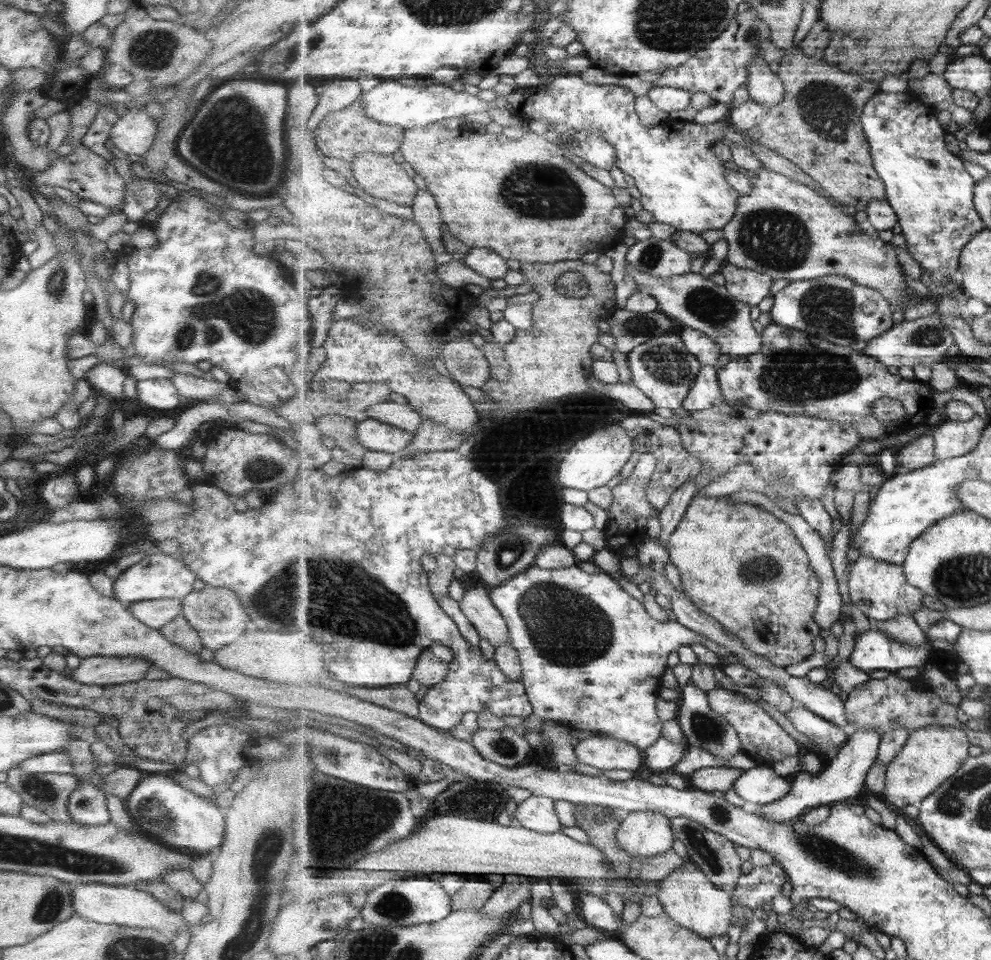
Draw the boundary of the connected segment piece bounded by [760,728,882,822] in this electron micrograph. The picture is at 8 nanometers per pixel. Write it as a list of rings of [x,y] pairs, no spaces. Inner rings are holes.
[[[857,730],[851,732],[850,739],[840,747],[836,757],[832,758],[825,768],[817,774],[799,771],[796,774],[791,792],[782,800],[762,805],[760,814],[763,818],[772,822],[791,822],[800,819],[808,809],[817,806],[835,805],[837,802],[849,800],[861,794],[866,787],[867,775],[871,768],[878,762],[878,750],[880,749],[882,734],[878,730]]]

